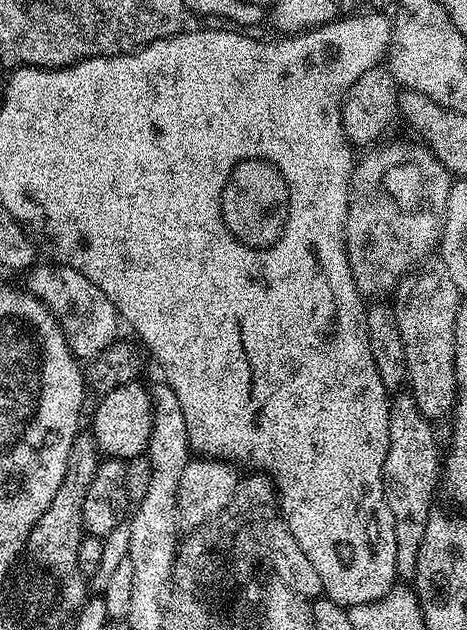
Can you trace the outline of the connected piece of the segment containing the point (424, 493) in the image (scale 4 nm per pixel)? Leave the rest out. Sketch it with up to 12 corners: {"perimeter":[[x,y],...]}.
{"perimeter":[[413,394],[391,401],[386,503],[413,579],[444,462]]}

